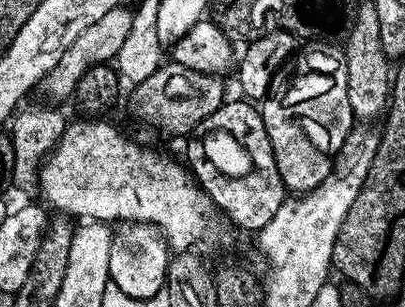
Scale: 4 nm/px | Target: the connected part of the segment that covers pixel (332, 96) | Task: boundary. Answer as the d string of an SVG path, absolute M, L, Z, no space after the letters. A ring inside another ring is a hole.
M339 44L312 45L302 53L295 58L296 73L290 74L285 81L277 80L259 106L266 123L266 135L270 135L270 147L278 163L278 175L285 190L296 195L316 189L332 174L338 151L354 127L354 118L347 98L346 59L343 48Z

